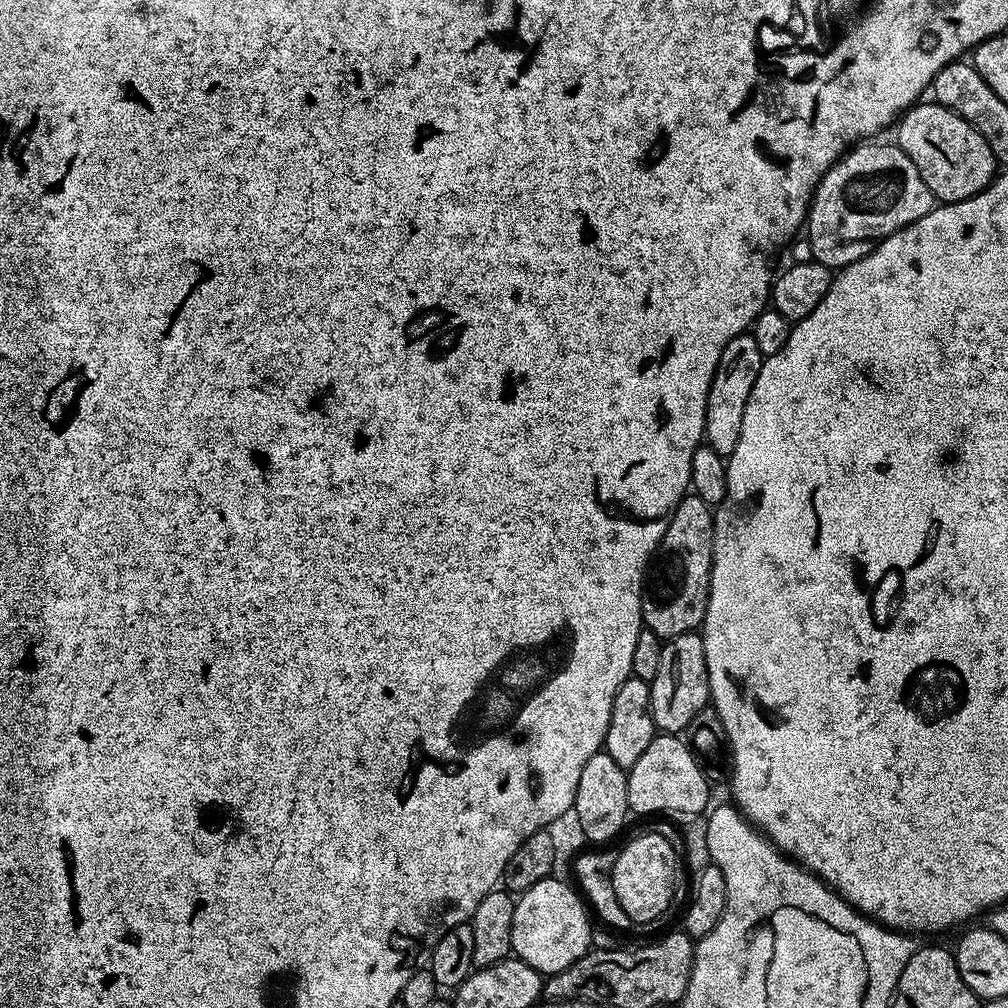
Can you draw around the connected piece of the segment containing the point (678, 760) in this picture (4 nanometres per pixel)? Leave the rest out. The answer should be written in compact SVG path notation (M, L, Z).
M679 735L655 736L650 746L646 746L642 758L638 758L627 773L628 806L635 815L636 812L640 816L652 816L655 812L685 812L685 817L692 818L709 807L710 781L702 774L692 749Z

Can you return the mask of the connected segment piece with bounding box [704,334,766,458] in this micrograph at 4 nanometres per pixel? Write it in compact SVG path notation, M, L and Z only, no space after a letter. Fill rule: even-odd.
M751 334L735 336L730 342L726 342L722 358L718 358L718 366L706 402L704 440L707 447L713 448L719 456L725 458L732 456L734 446L738 446L738 438L742 434L742 414L746 414L750 390L754 390L754 382L758 382L758 374L765 359L758 350L758 342L754 342Z

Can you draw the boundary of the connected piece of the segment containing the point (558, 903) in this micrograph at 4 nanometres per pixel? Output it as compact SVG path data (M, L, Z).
M549 878L519 893L514 910L512 952L547 978L566 970L592 948L593 925L588 925L589 909L581 893L571 883Z

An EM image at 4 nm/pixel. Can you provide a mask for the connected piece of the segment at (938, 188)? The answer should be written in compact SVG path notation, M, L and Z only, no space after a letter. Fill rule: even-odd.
M917 102L900 117L895 129L895 143L918 166L922 182L932 191L933 197L940 204L962 202L974 198L992 183L998 172L996 156L986 146L986 138L955 112L935 102Z

